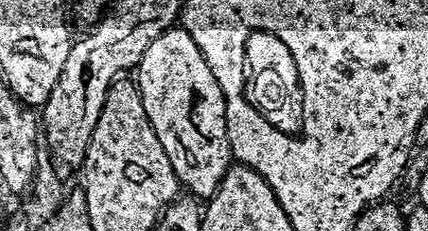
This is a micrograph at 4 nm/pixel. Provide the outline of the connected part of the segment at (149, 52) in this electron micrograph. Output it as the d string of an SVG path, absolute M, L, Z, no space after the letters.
M182 27L165 29L162 35L158 35L158 39L150 43L150 47L146 47L140 64L135 66L134 80L136 88L140 90L142 107L146 111L150 127L154 127L154 135L158 135L162 151L166 151L170 159L170 167L177 182L183 188L185 185L189 189L185 190L197 198L211 197L220 184L220 178L224 176L224 170L230 165L228 122L224 89L219 85L221 82L218 77L210 71L208 59L202 55L198 43L194 43L194 39Z

